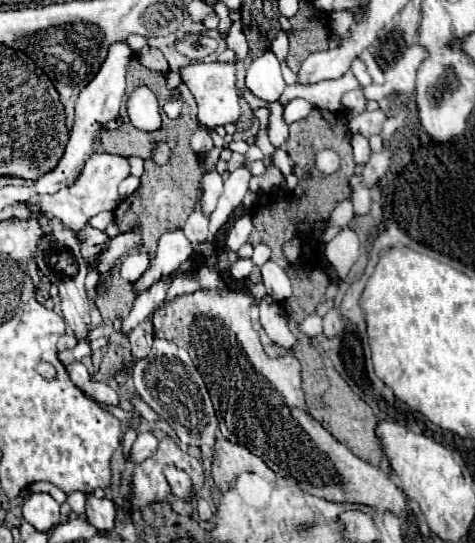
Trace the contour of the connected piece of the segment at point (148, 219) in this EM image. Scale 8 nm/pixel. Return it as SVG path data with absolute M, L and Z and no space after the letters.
M197 109L185 111L177 119L169 119L163 115L163 127L155 133L149 133L155 143L167 143L171 147L171 159L167 165L157 165L153 161L145 163L145 173L141 177L141 187L125 199L117 211L115 219L123 231L139 229L143 235L143 251L151 253L154 260L157 251L157 241L165 231L173 229L183 229L187 217L193 213L197 205L197 189L199 189L199 175L201 175L201 165L199 159L195 159L195 153L189 147L189 139L197 127Z

